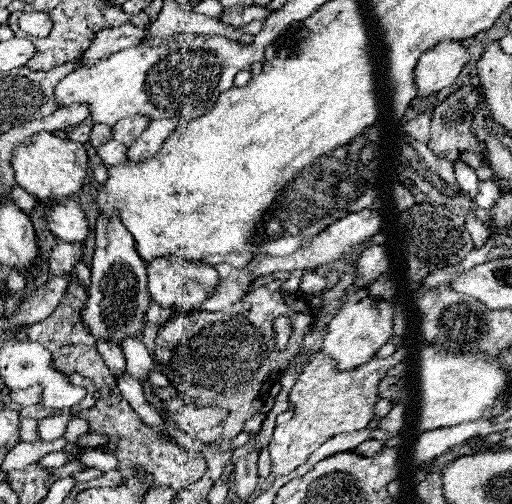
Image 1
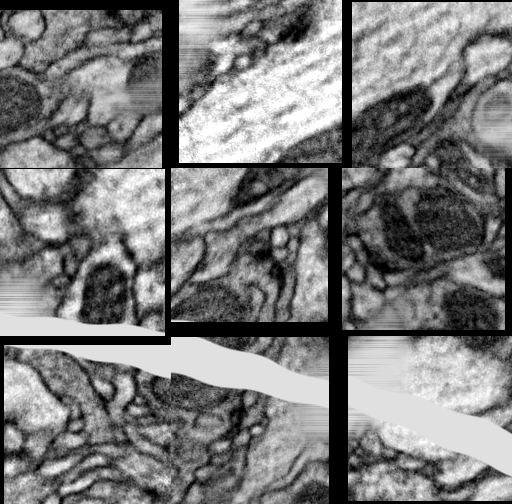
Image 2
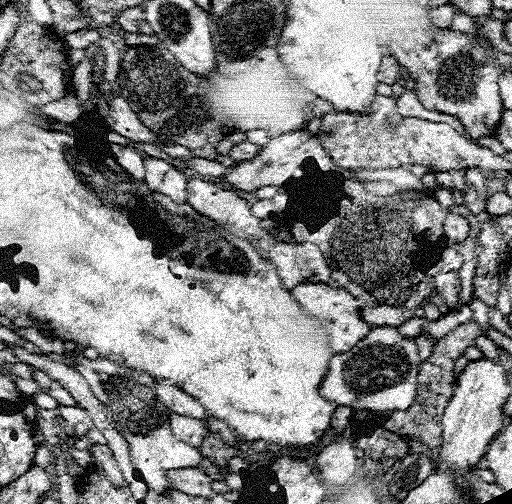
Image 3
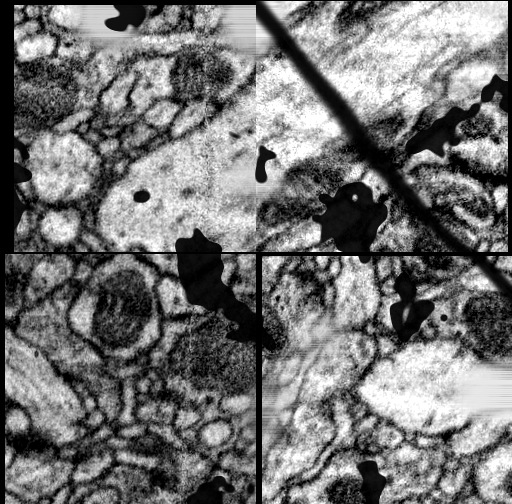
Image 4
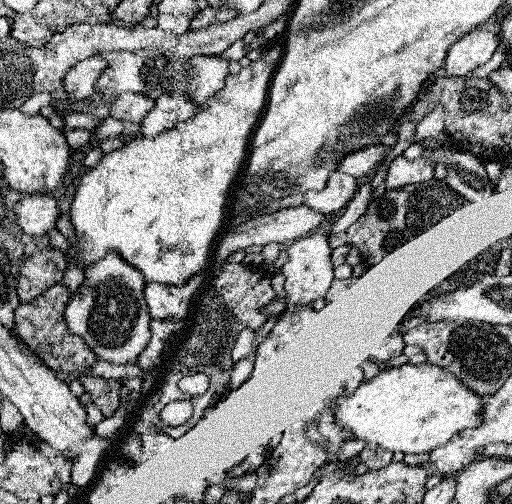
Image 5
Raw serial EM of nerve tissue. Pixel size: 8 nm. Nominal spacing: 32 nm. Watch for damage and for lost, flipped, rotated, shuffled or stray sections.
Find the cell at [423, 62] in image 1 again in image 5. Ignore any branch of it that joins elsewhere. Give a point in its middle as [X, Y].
[470, 52]

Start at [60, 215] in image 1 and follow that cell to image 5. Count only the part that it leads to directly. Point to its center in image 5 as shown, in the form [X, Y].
[38, 215]

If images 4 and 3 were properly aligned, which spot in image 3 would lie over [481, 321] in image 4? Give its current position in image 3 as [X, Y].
[250, 42]

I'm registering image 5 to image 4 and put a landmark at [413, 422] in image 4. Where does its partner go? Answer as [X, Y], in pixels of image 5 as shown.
[400, 442]

